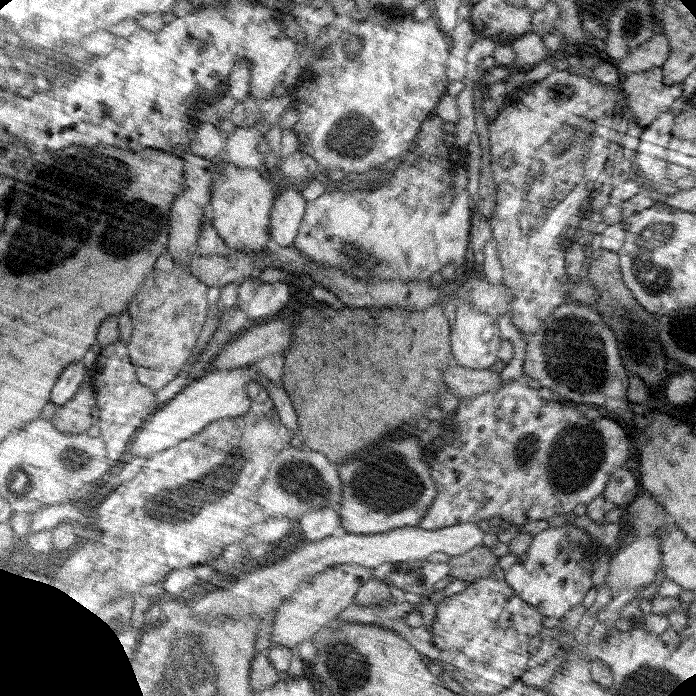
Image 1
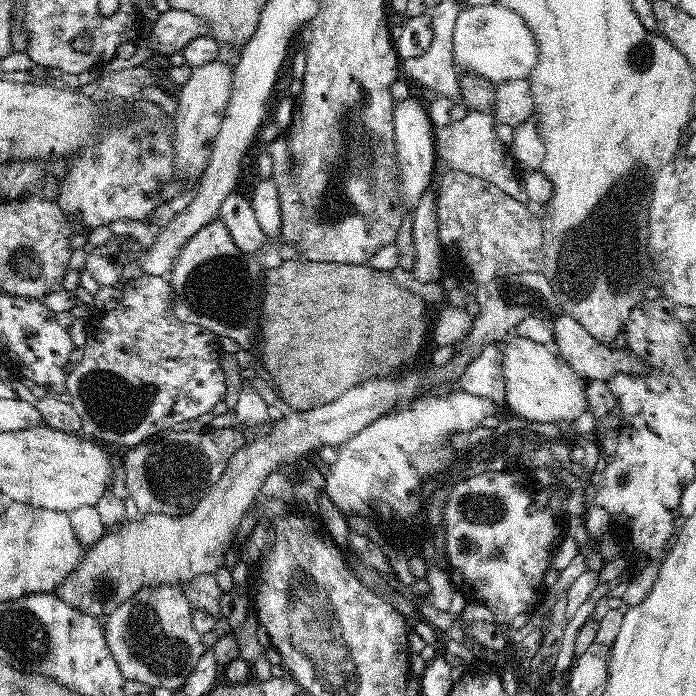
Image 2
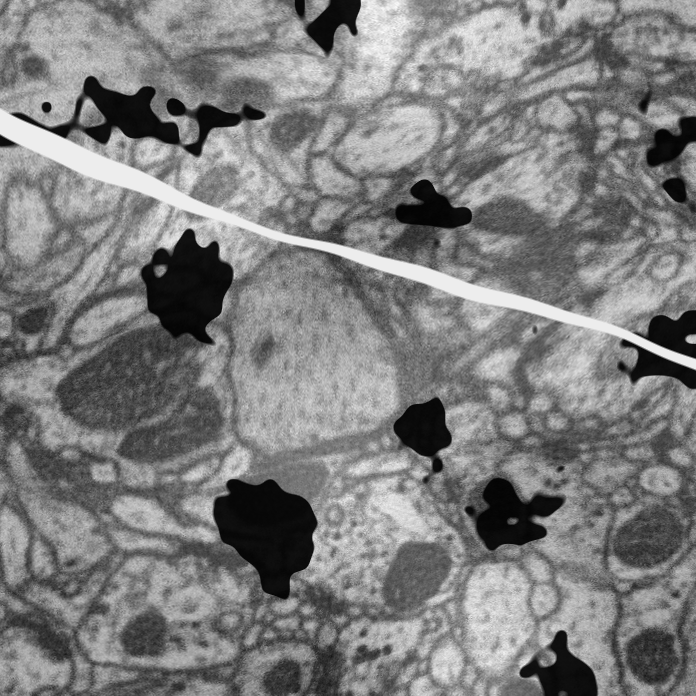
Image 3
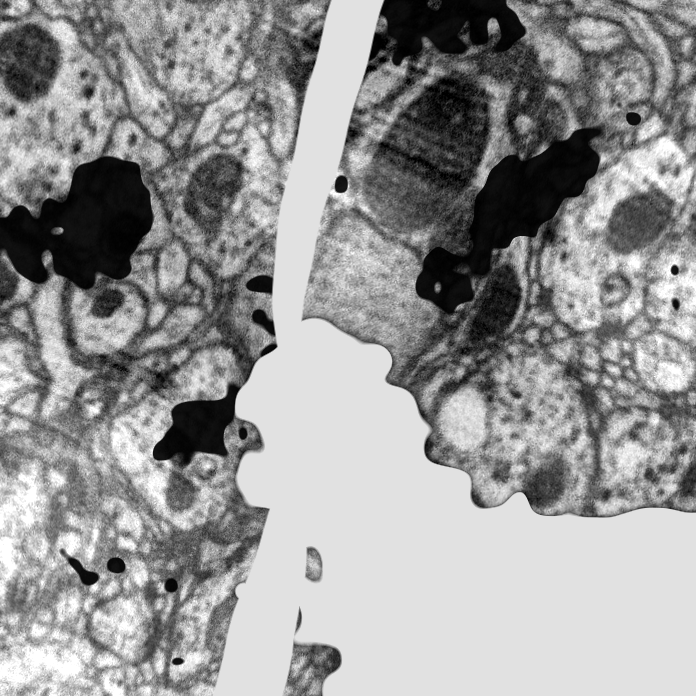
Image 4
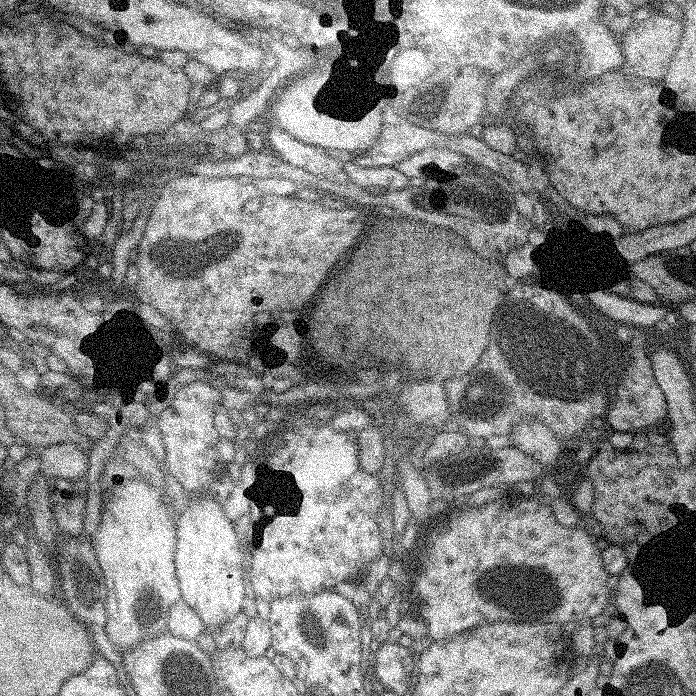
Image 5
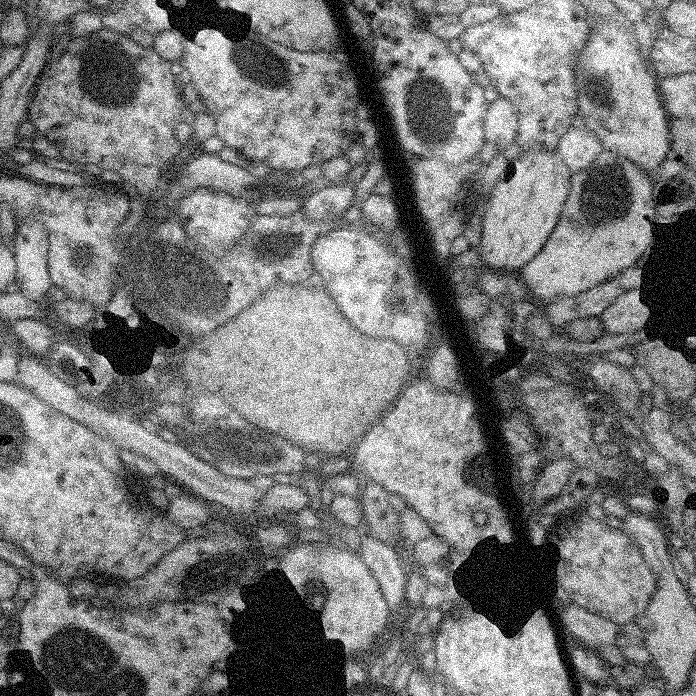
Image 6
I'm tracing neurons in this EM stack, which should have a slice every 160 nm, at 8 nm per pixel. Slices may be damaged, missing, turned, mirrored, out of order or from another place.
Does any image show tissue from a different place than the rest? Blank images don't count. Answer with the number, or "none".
none

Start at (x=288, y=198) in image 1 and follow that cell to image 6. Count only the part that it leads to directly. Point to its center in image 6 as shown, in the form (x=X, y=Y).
(x=198, y=476)

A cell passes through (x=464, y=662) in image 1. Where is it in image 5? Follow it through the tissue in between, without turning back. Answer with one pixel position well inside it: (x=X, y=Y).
(x=393, y=665)

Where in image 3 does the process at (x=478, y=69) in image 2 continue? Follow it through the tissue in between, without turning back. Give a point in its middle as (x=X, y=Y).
(x=30, y=224)

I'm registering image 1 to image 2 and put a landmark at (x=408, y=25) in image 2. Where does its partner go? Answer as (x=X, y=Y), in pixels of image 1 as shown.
(x=60, y=525)

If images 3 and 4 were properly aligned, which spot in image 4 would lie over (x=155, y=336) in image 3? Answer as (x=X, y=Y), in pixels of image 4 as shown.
(x=383, y=168)

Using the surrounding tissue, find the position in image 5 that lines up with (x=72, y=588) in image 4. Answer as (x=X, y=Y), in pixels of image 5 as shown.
(x=46, y=160)

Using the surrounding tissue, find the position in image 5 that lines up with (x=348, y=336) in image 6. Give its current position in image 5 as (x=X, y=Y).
(x=400, y=322)

